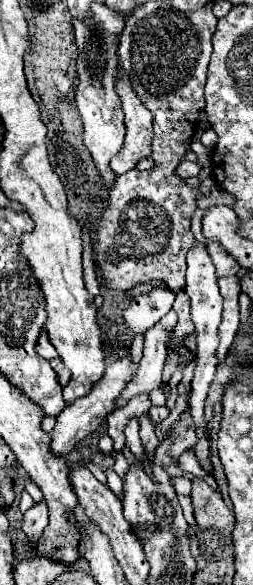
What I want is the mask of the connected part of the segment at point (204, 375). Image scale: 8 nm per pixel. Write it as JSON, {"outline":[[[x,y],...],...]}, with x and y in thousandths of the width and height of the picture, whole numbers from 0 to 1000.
{"outline":[[[767,414],[759,424],[743,427],[743,465],[735,465],[735,503],[751,506],[759,513],[759,547],[767,547],[767,557],[775,557],[775,571],[783,571],[783,602],[775,602],[775,629],[767,629],[767,650],[751,656],[759,670],[751,670],[751,697],[759,697],[759,711],[767,711],[767,725],[775,725],[775,742],[783,742],[783,756],[767,762],[767,773],[791,786],[791,793],[838,807],[838,797],[830,797],[830,756],[814,749],[814,738],[806,738],[806,684],[822,677],[822,663],[830,663],[830,653],[846,646],[846,636],[854,636],[854,591],[862,591],[862,557],[870,557],[870,540],[877,540],[877,506],[870,506],[870,496],[862,496],[862,475],[854,475],[854,465],[846,465],[846,451],[838,451],[838,441],[822,438],[822,421],[814,417],[791,417],[791,414]]]}

